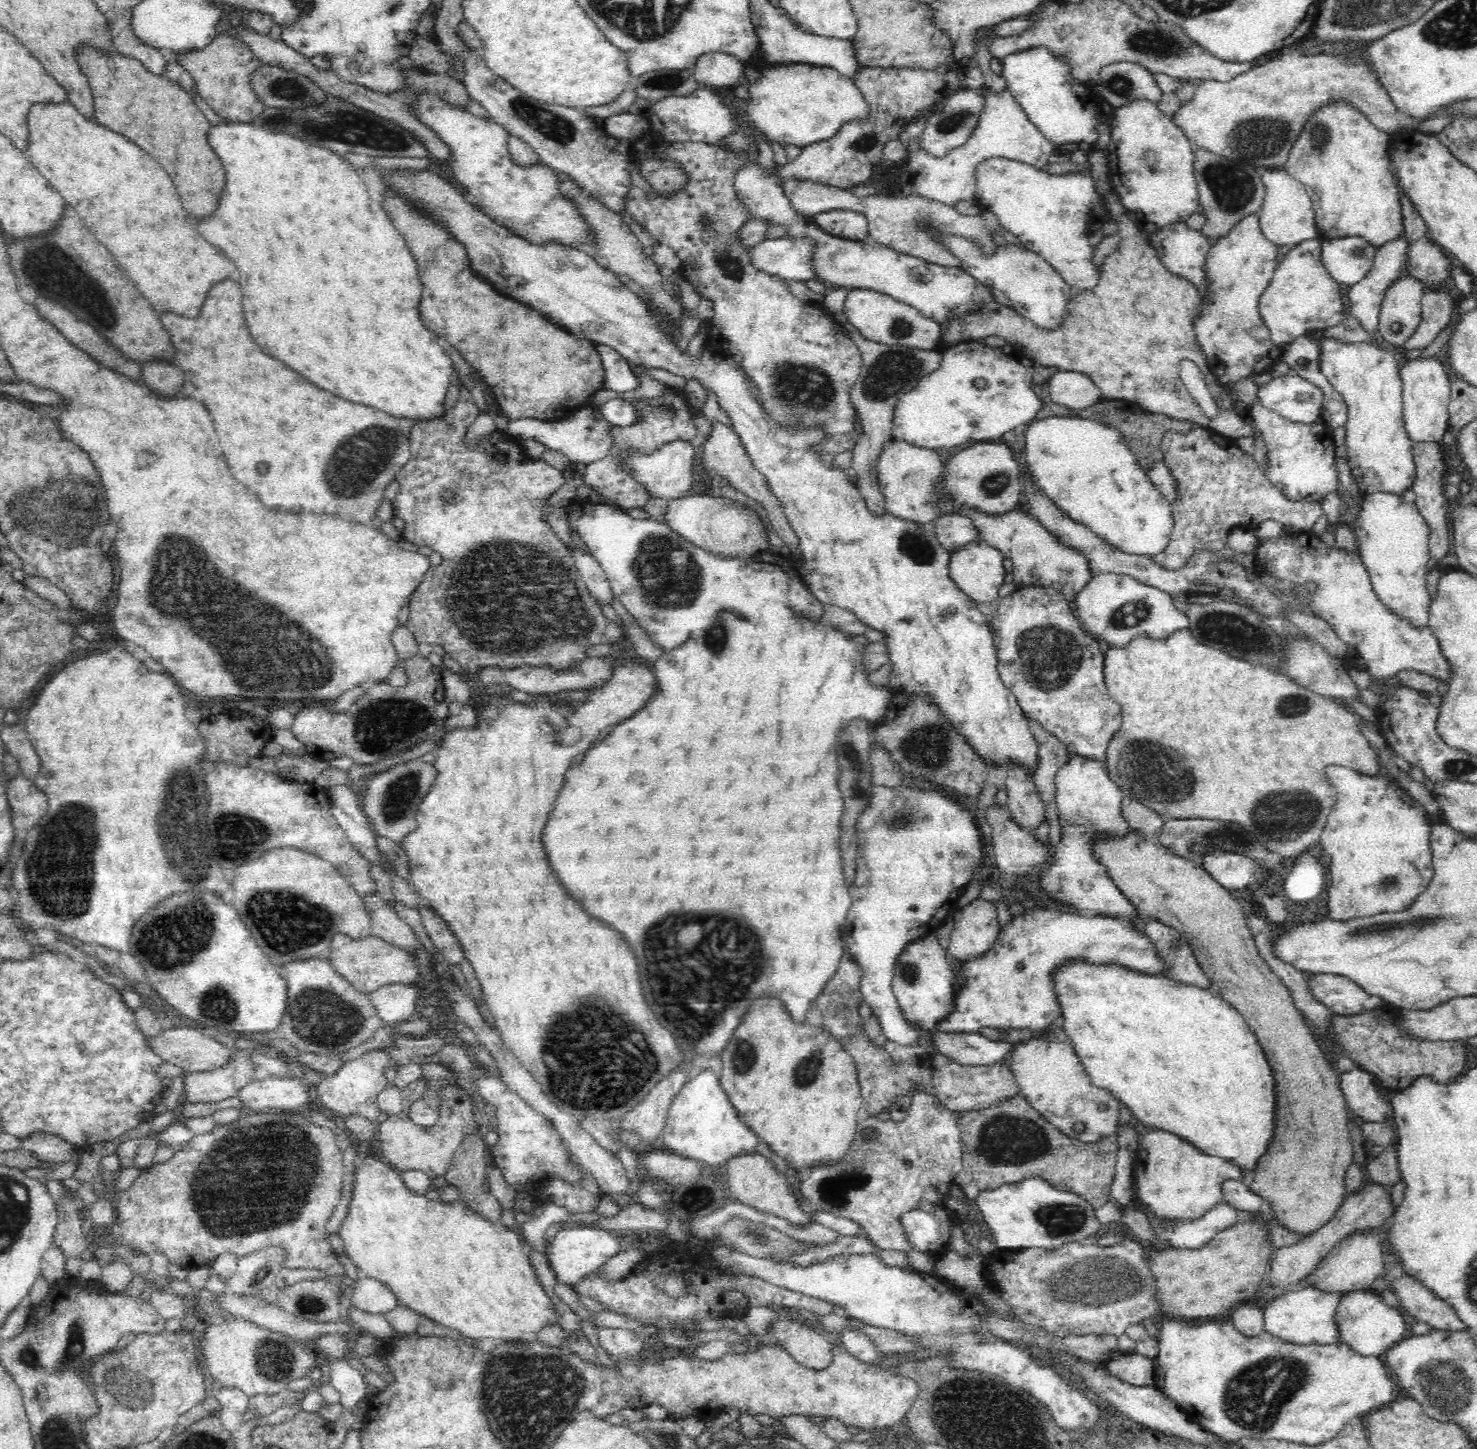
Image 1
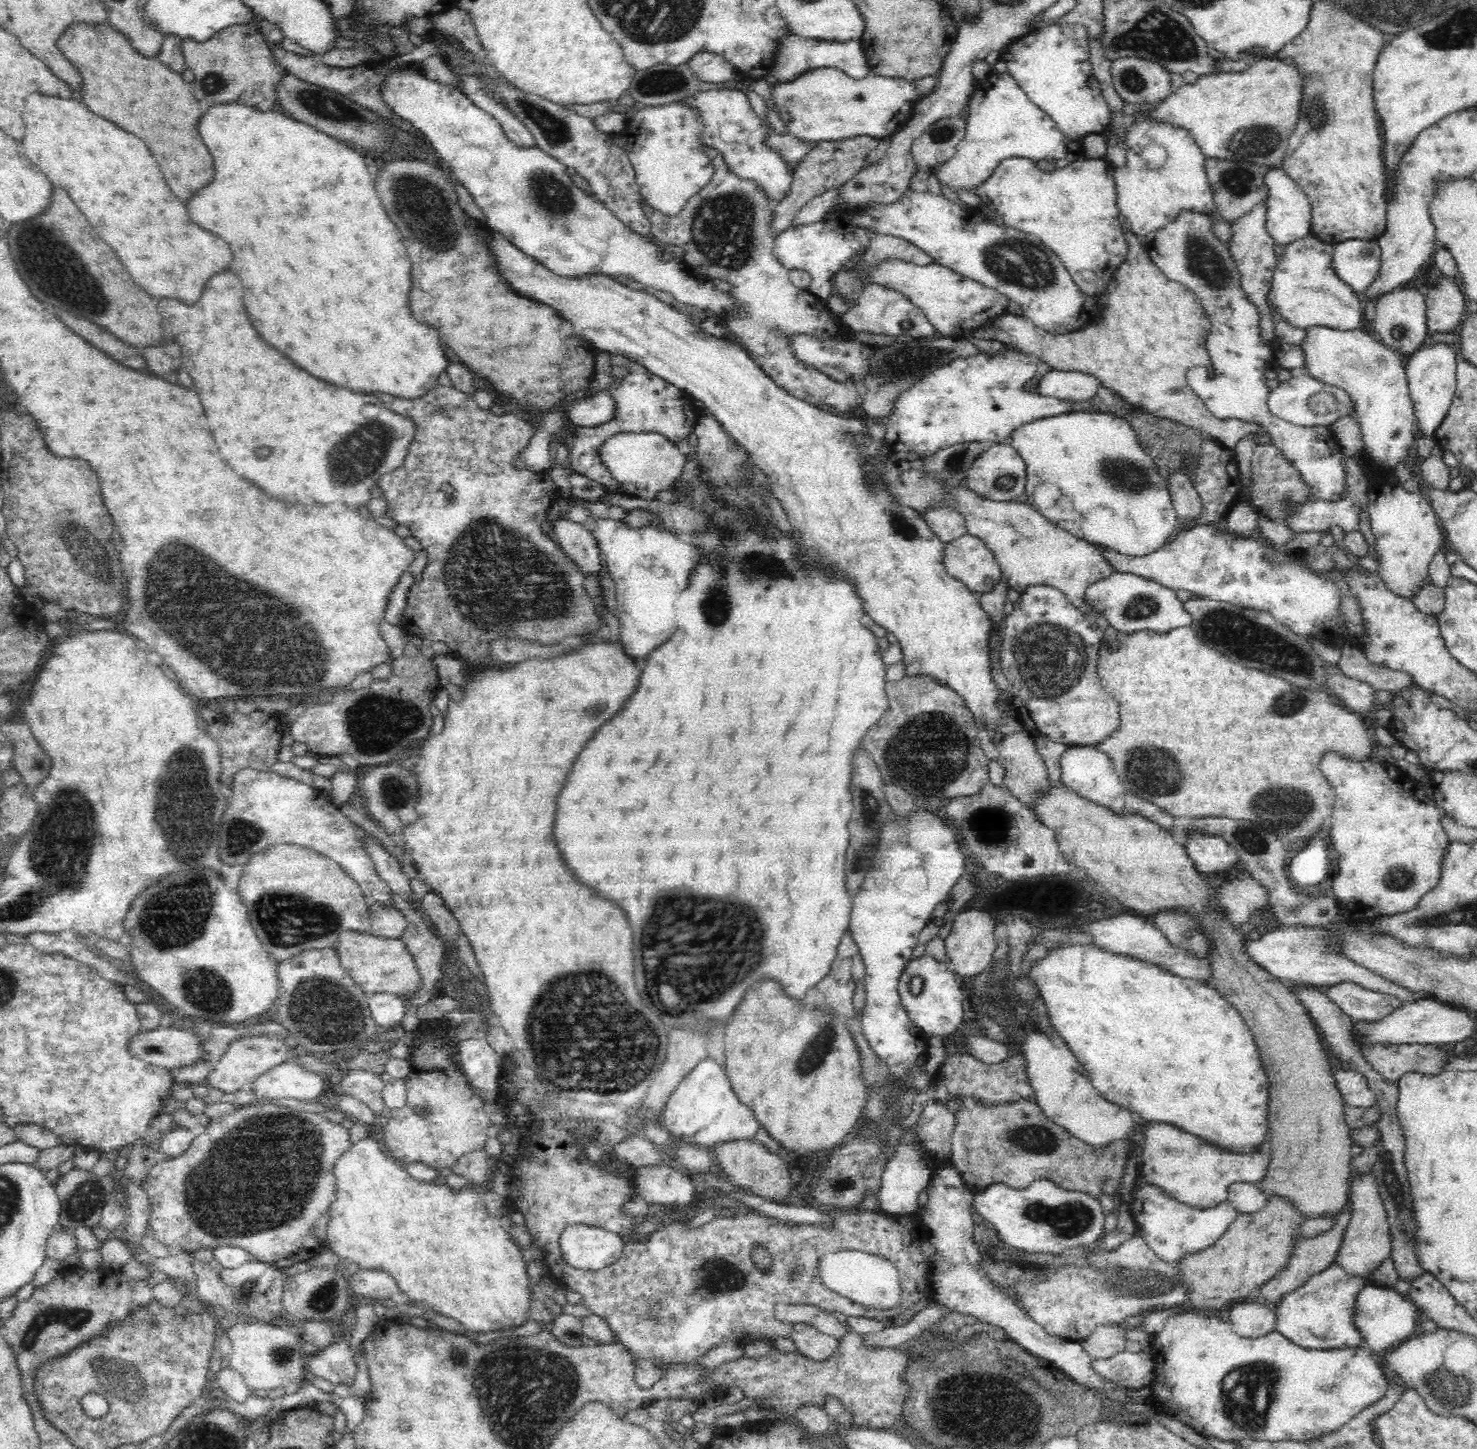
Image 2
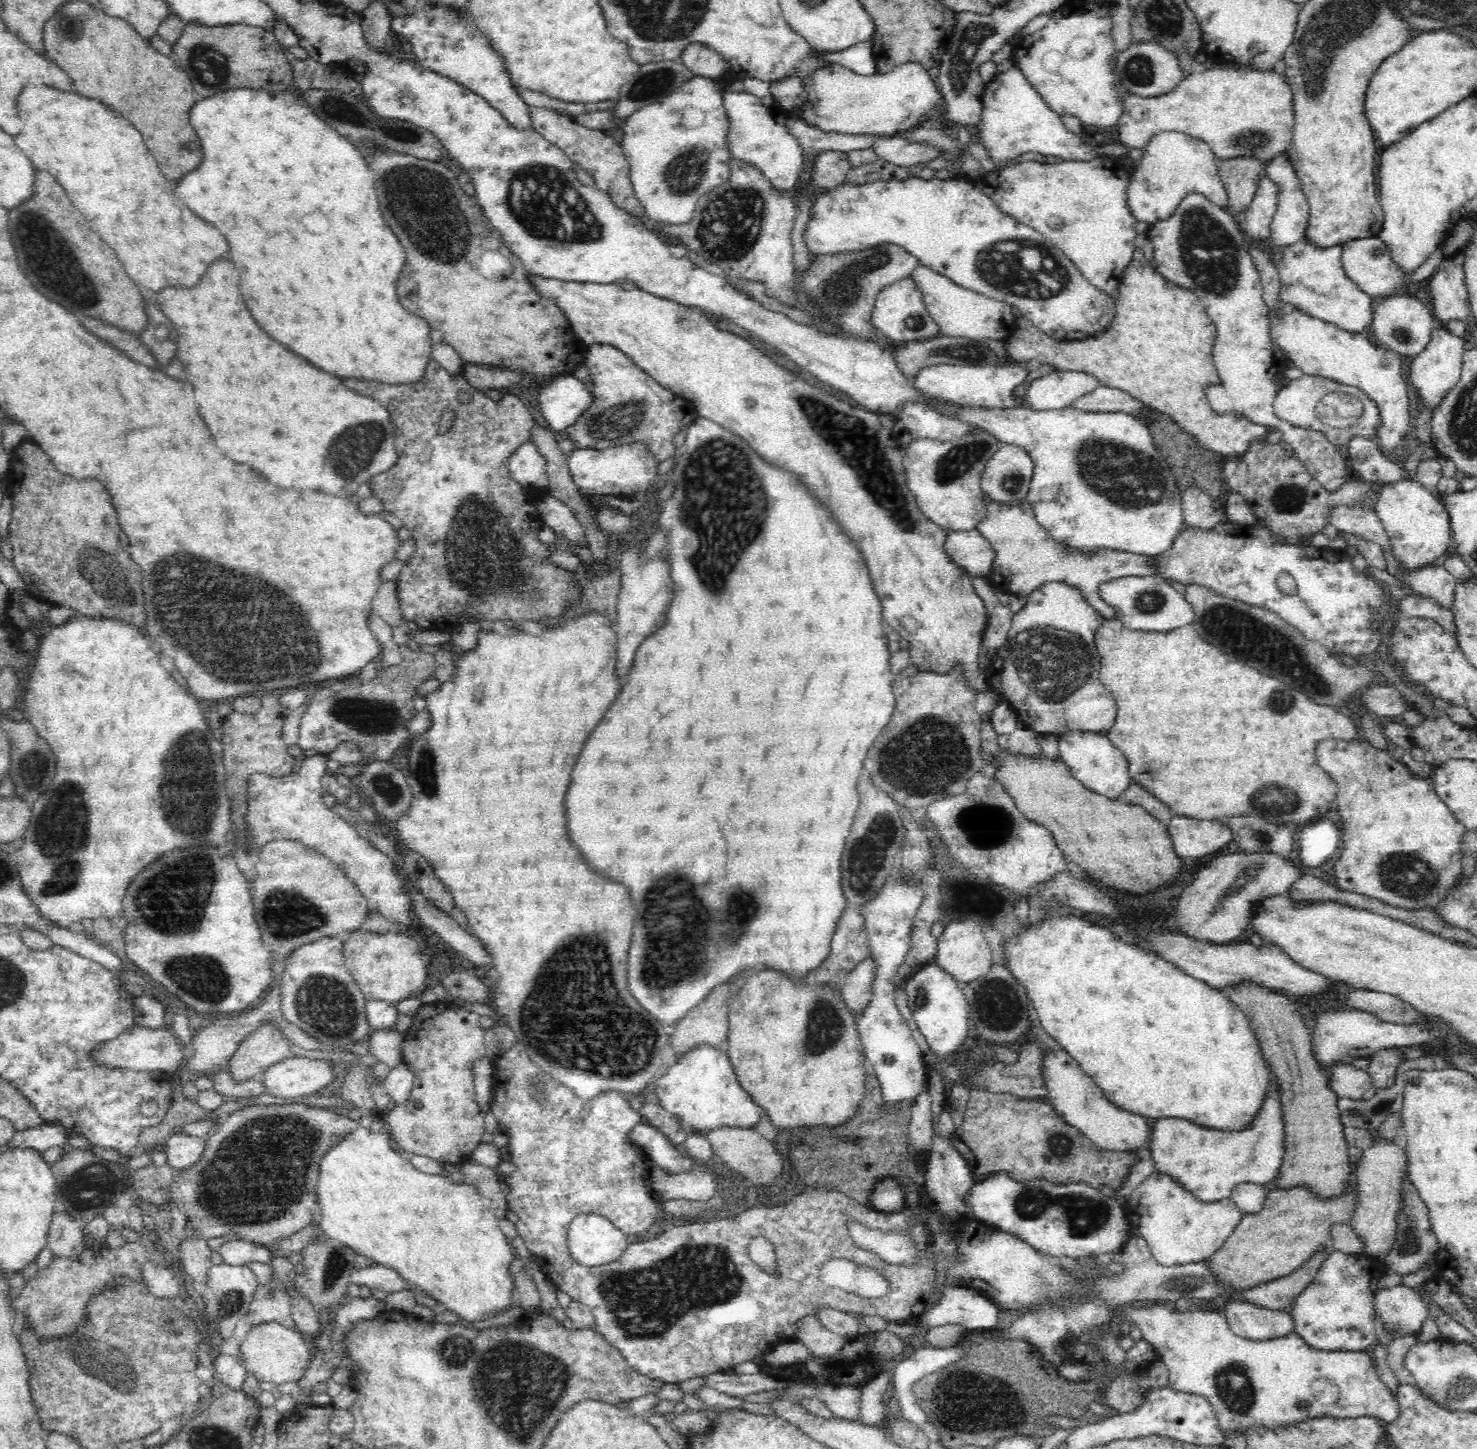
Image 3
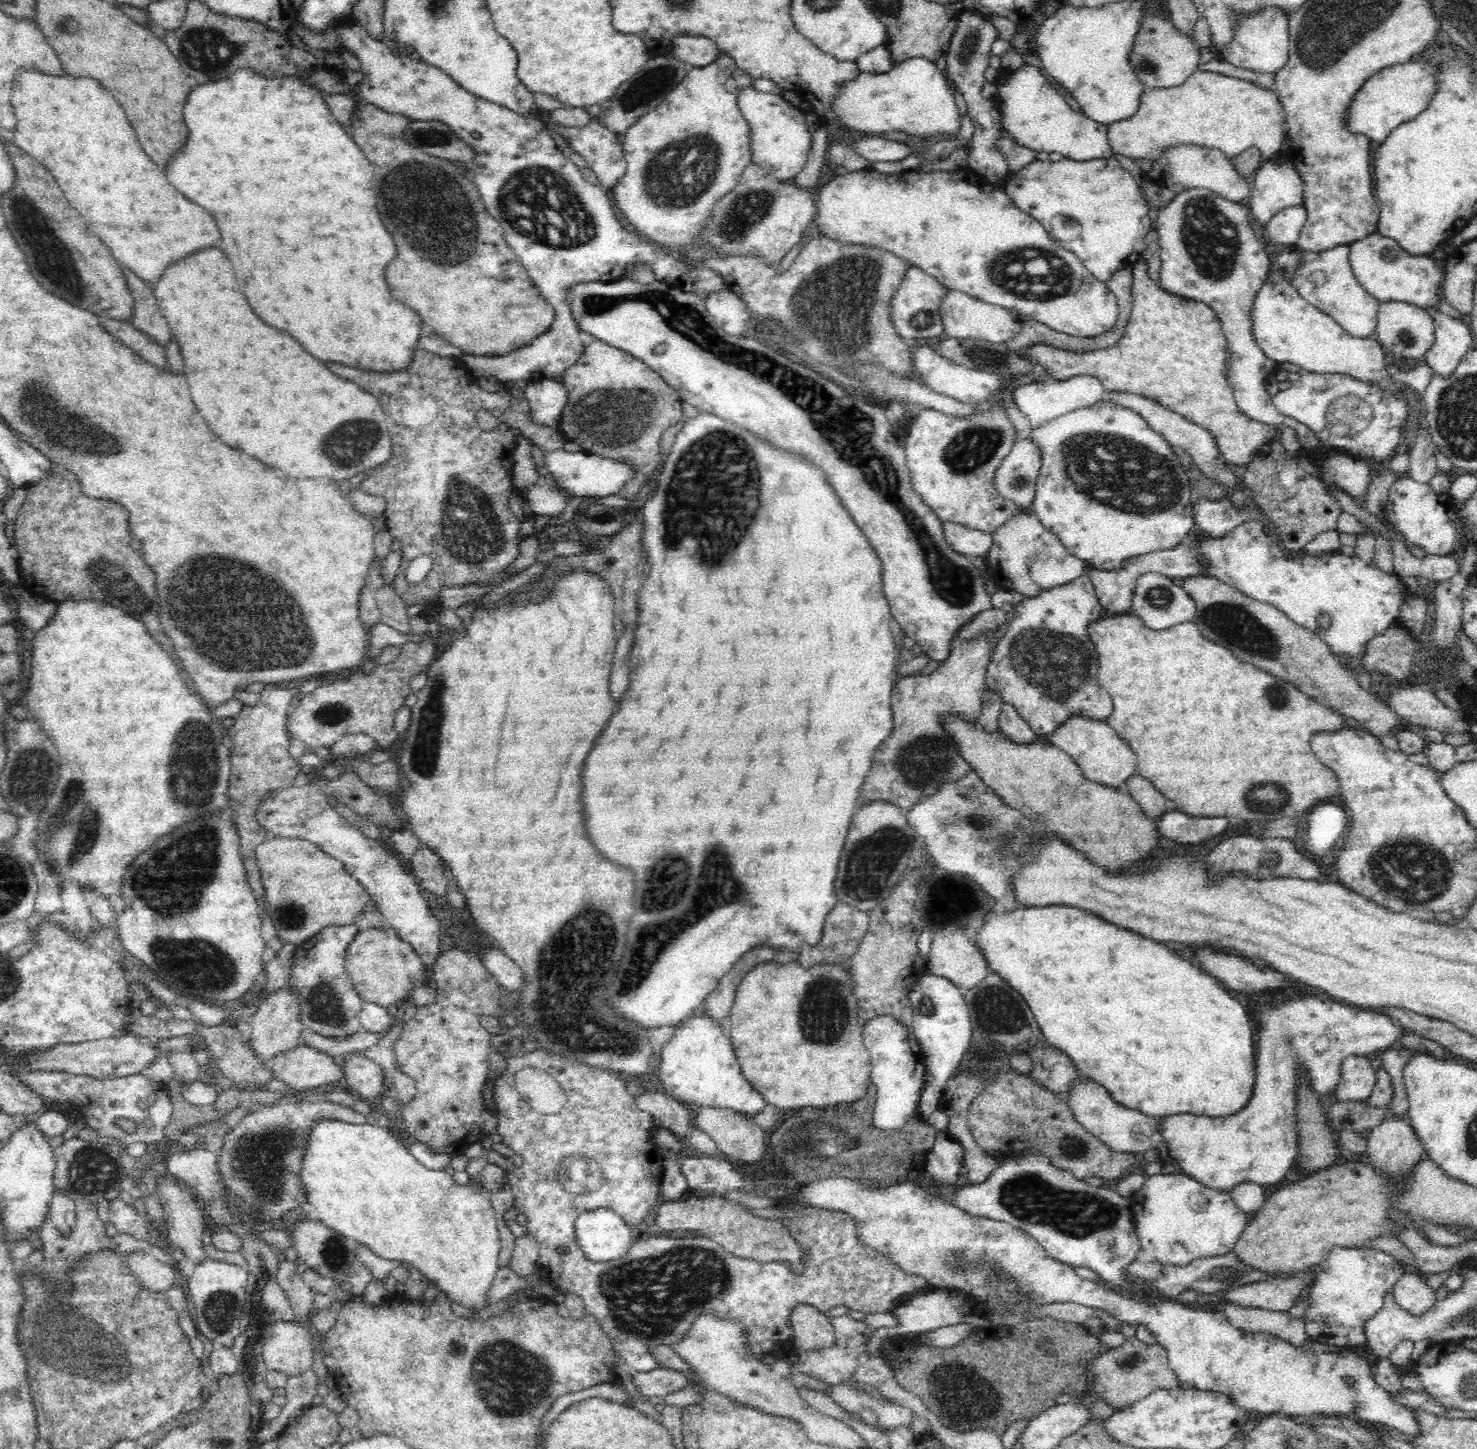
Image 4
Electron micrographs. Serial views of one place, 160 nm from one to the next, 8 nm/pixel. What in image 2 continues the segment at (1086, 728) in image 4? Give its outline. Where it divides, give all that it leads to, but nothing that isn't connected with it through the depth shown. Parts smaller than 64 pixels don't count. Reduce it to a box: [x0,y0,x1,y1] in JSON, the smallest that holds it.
[1061,745,1126,813]

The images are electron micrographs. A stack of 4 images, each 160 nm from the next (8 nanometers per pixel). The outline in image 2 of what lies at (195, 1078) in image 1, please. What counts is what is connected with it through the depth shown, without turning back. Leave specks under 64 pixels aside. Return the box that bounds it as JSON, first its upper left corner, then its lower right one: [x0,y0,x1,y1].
[203,1035,293,1093]

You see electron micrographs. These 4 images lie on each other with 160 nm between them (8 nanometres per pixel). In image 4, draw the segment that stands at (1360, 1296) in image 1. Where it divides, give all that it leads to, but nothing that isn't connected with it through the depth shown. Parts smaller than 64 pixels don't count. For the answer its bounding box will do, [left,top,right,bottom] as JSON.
[1392,1269,1436,1316]

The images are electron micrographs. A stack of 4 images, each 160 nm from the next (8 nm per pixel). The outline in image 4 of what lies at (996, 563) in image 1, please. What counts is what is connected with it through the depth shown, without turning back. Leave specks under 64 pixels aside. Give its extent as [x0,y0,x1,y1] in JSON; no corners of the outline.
[943,521,993,558]

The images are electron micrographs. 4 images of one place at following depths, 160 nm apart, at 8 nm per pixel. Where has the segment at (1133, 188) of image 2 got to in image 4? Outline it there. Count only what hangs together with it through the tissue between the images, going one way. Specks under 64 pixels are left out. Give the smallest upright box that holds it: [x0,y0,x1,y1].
[1140,144,1252,208]

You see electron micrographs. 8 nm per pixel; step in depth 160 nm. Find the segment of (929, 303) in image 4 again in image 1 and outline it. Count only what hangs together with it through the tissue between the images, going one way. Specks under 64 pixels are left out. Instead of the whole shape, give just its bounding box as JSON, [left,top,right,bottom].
[843,289,941,350]

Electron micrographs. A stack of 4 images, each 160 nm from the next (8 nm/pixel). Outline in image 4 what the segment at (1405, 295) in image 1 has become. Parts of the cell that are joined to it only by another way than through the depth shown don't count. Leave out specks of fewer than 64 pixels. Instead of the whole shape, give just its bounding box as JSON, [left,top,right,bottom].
[1376,302,1435,359]

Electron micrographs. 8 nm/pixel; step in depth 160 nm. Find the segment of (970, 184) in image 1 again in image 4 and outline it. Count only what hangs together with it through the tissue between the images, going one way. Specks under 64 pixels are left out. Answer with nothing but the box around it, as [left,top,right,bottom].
[992,62,1113,160]

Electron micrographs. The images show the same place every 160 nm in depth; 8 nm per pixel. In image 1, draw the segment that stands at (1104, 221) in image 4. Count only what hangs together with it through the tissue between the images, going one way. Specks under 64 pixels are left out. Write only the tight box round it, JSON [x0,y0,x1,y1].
[974,157,1109,290]

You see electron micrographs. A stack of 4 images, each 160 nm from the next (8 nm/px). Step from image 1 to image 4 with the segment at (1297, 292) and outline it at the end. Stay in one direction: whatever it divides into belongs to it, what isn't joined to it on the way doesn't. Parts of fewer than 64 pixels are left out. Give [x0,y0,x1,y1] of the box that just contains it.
[1290,244,1381,338]

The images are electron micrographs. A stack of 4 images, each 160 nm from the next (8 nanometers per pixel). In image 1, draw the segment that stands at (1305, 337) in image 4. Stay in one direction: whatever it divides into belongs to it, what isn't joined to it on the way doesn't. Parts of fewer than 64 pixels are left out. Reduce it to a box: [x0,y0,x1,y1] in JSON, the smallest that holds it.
[1320,337,1416,496]

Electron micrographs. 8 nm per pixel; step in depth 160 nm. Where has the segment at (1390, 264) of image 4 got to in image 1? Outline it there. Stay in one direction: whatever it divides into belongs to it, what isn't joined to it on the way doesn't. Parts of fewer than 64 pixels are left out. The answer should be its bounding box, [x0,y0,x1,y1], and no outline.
[1322,236,1377,287]

